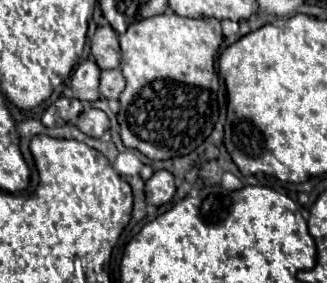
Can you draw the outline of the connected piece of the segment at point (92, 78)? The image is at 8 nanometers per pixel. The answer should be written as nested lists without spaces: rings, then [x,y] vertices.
[[[93,60],[81,62],[71,74],[71,90],[77,100],[95,102],[99,98],[99,66]]]

